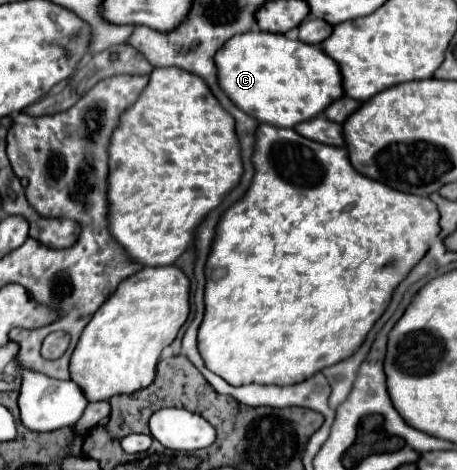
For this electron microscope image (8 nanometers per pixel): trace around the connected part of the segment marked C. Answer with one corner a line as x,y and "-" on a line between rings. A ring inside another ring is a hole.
255,29
233,35
223,43
223,49
215,53
213,61
217,67
219,87
241,111
247,111
247,115
251,115
259,123
269,123
275,127
295,127
297,123
319,115
329,103
343,95
339,67
329,55
325,55
317,45
291,41
279,33
263,33

